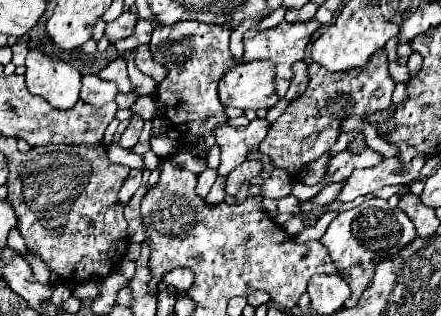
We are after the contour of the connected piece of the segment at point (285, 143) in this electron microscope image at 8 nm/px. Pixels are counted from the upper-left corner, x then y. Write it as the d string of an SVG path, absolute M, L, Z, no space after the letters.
M379 50L369 58L365 68L357 70L345 70L345 72L329 72L323 66L309 64L309 84L305 92L291 100L287 110L271 124L267 136L261 144L249 148L249 156L257 152L267 154L275 168L283 168L289 172L291 178L297 178L301 170L319 160L323 154L331 150L335 140L341 134L341 122L353 114L357 116L369 116L379 110L385 110L391 106L391 94L395 88L393 78L387 72L387 52Z

